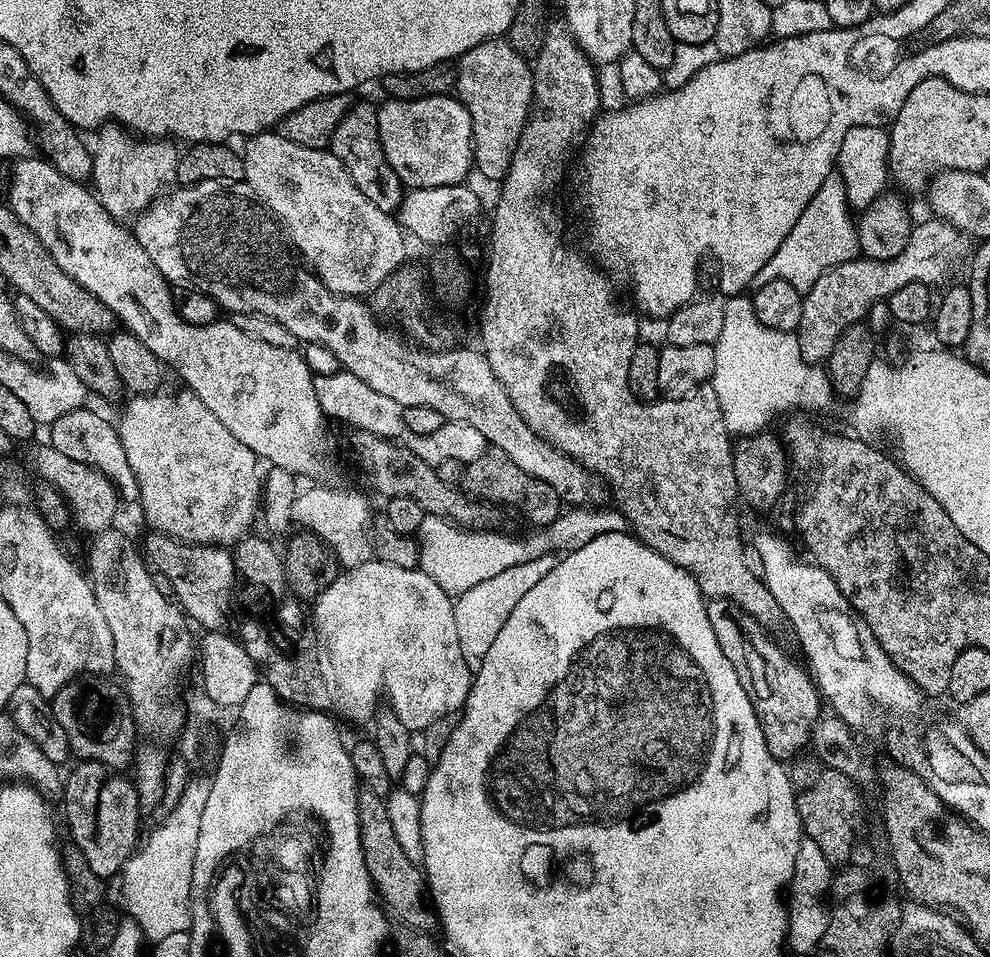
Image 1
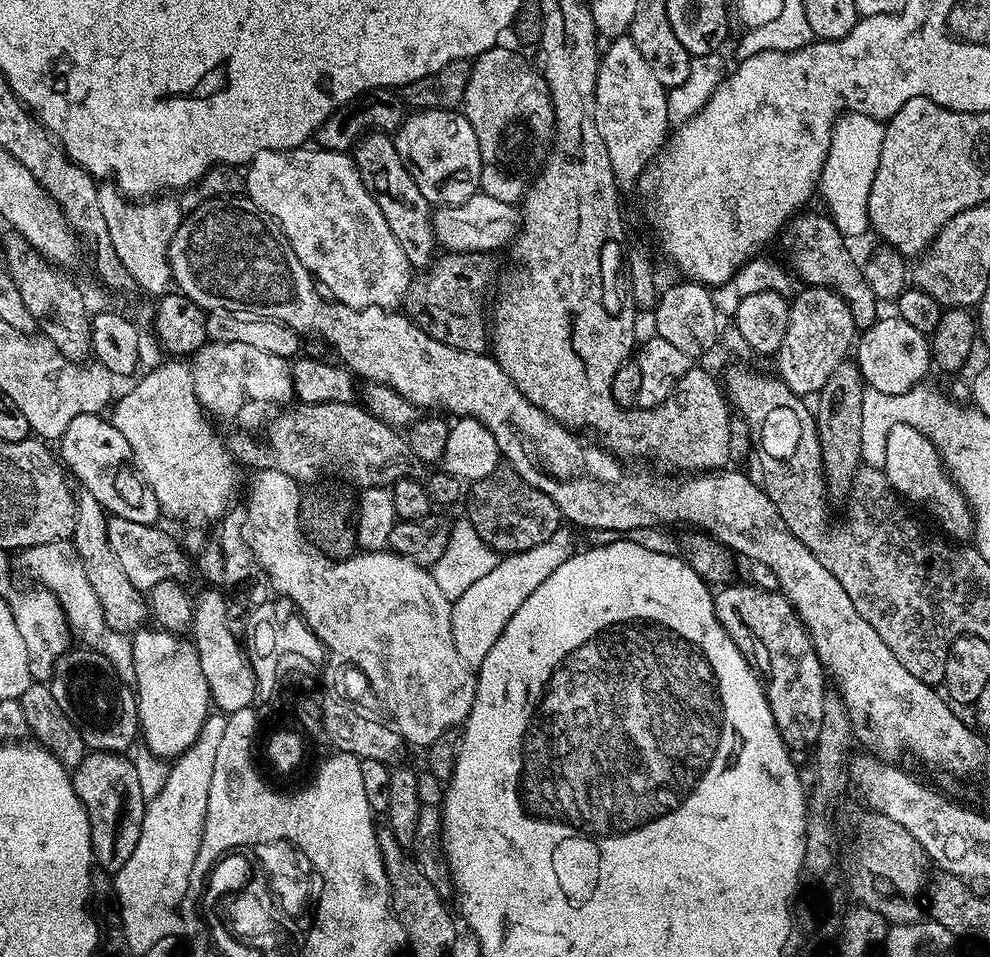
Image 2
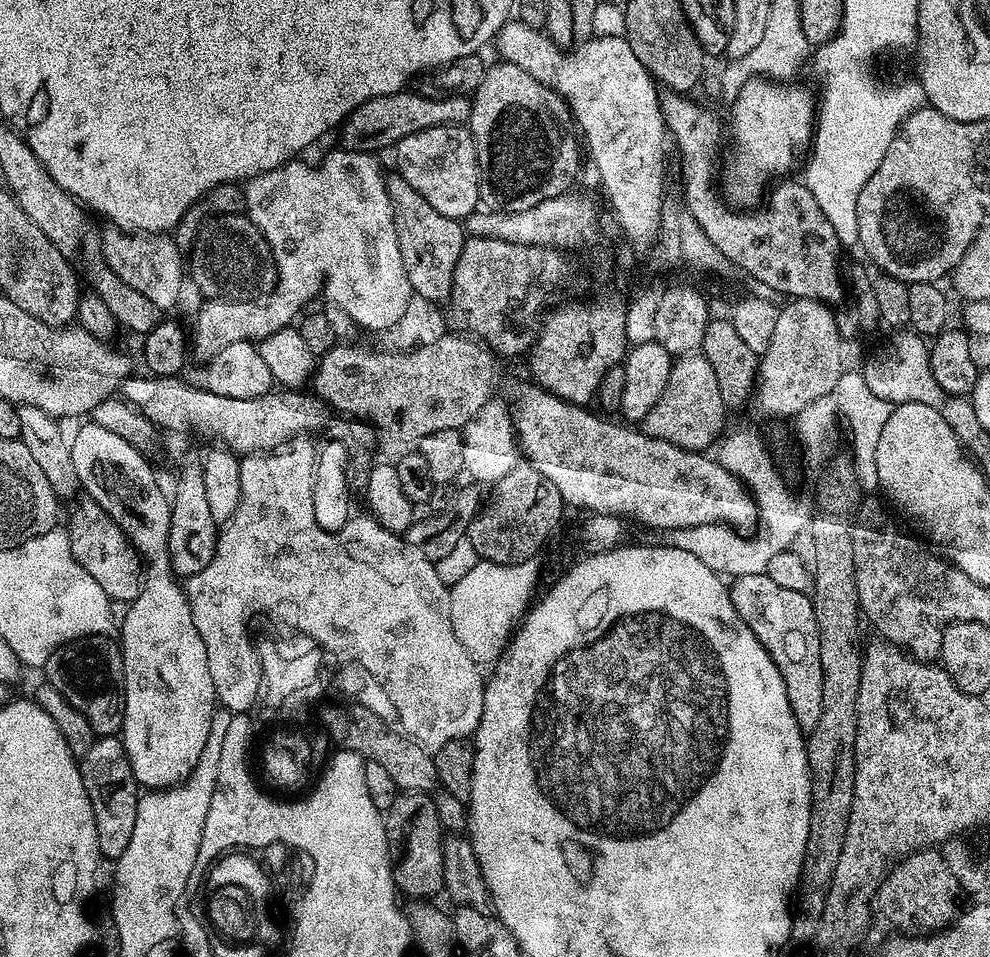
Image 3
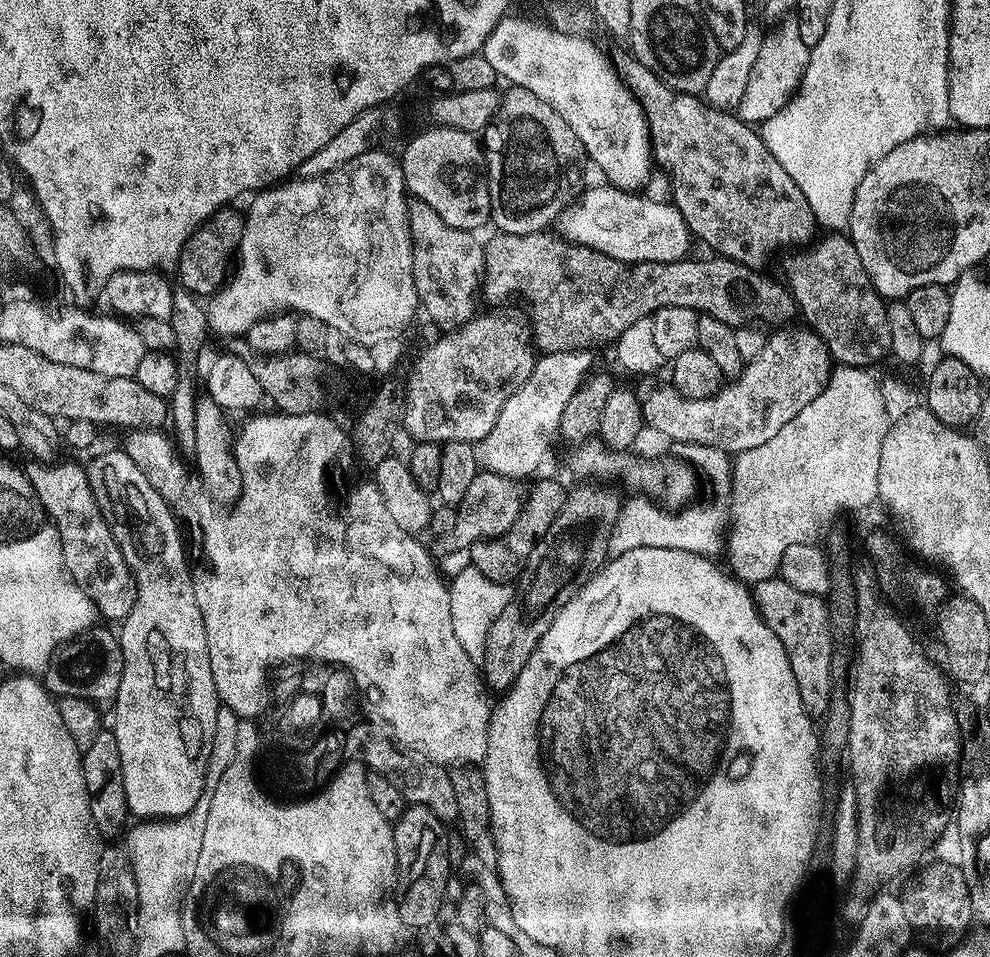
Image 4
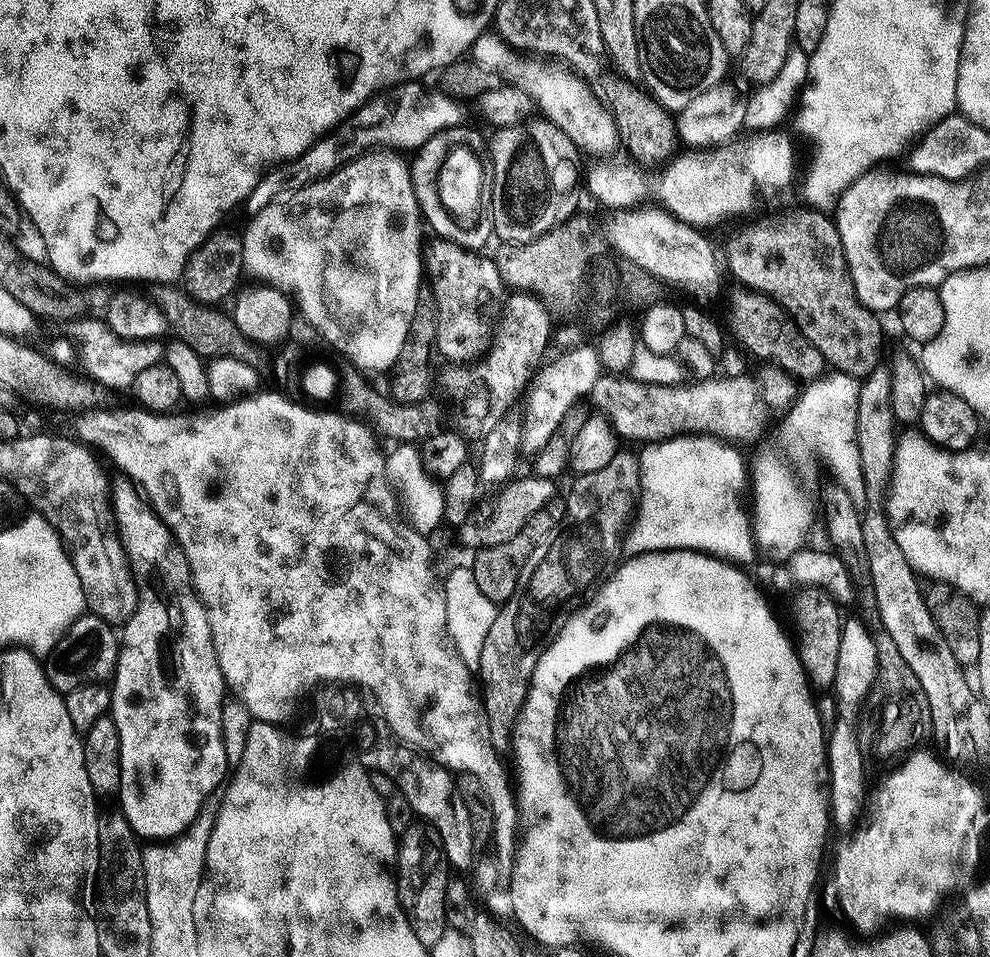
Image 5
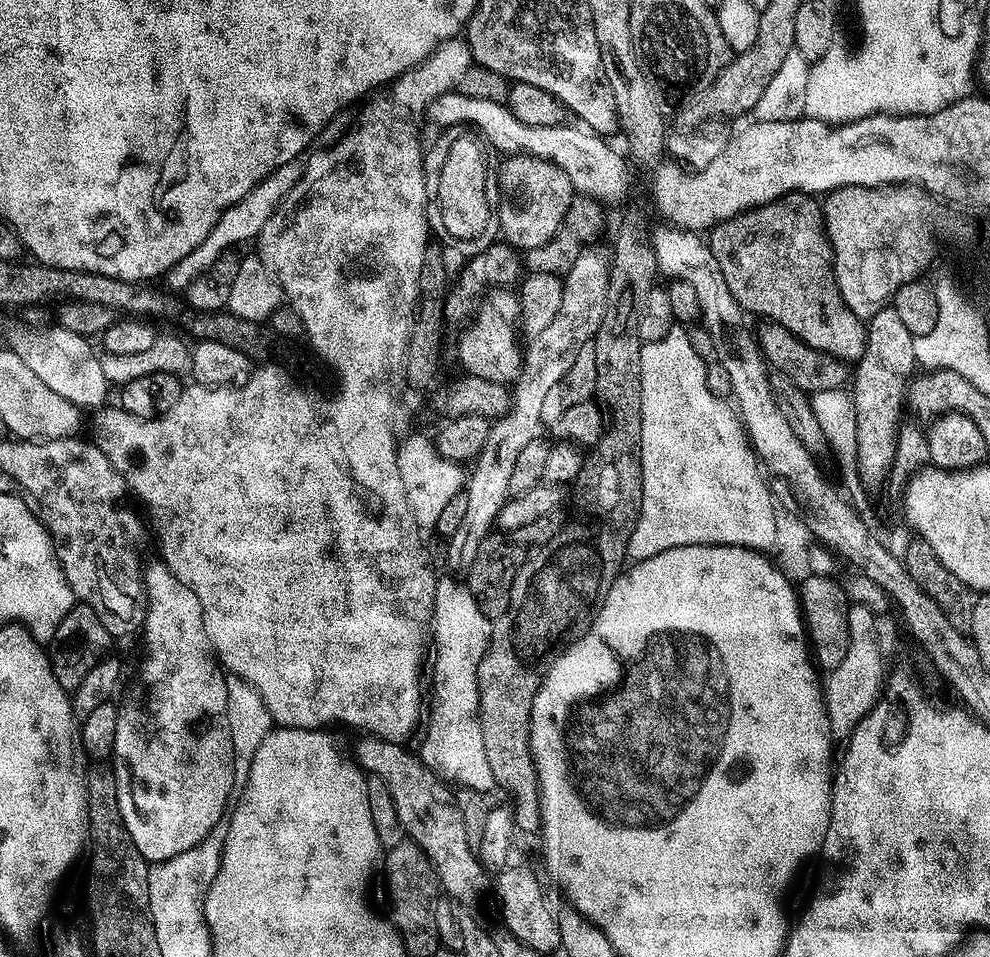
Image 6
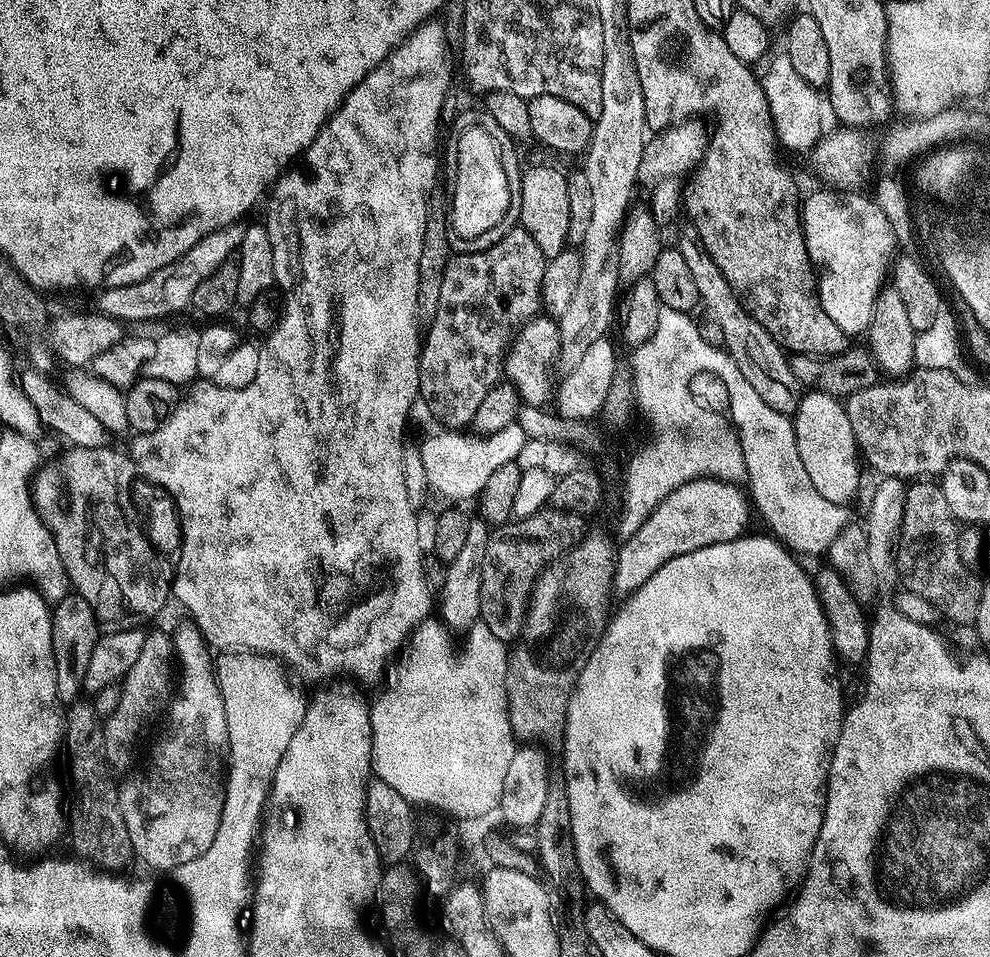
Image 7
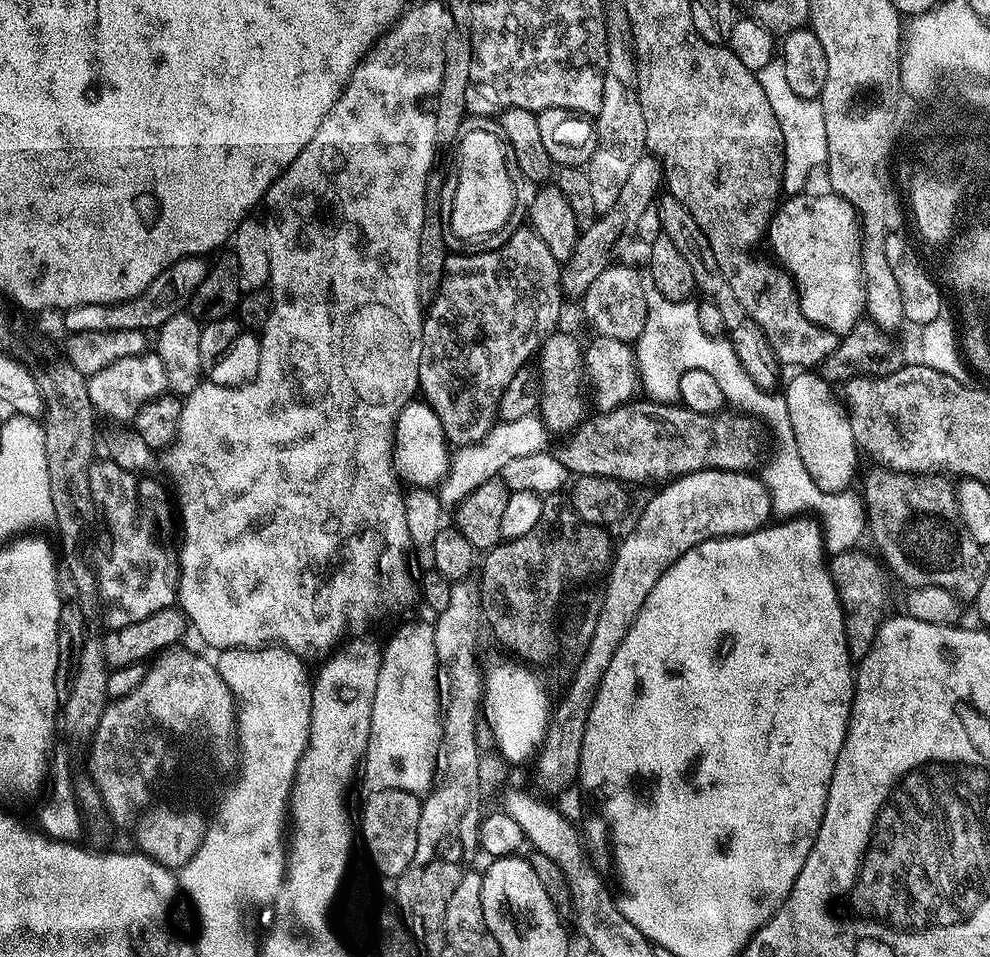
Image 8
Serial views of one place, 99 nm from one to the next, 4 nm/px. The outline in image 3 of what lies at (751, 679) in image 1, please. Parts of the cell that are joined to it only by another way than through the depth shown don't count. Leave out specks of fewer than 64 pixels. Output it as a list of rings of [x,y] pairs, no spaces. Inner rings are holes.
[[[766,572],[762,574],[742,574],[731,581],[730,591],[734,610],[754,630],[758,642],[770,654],[770,658],[778,666],[782,674],[782,682],[786,682],[786,694],[790,698],[790,706],[796,715],[801,730],[810,730],[818,726],[818,718],[822,718],[822,658],[820,657],[820,631],[816,615],[812,609],[812,598],[808,592],[786,589],[778,586]]]

